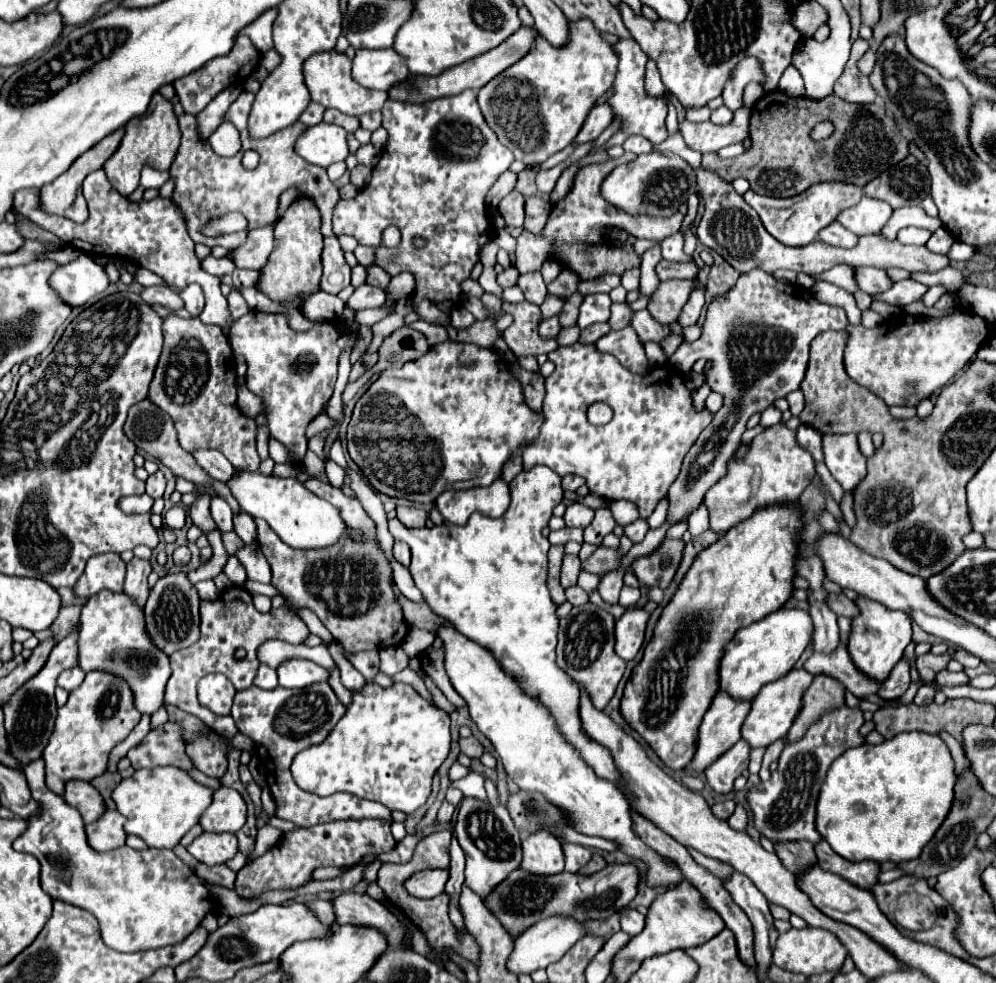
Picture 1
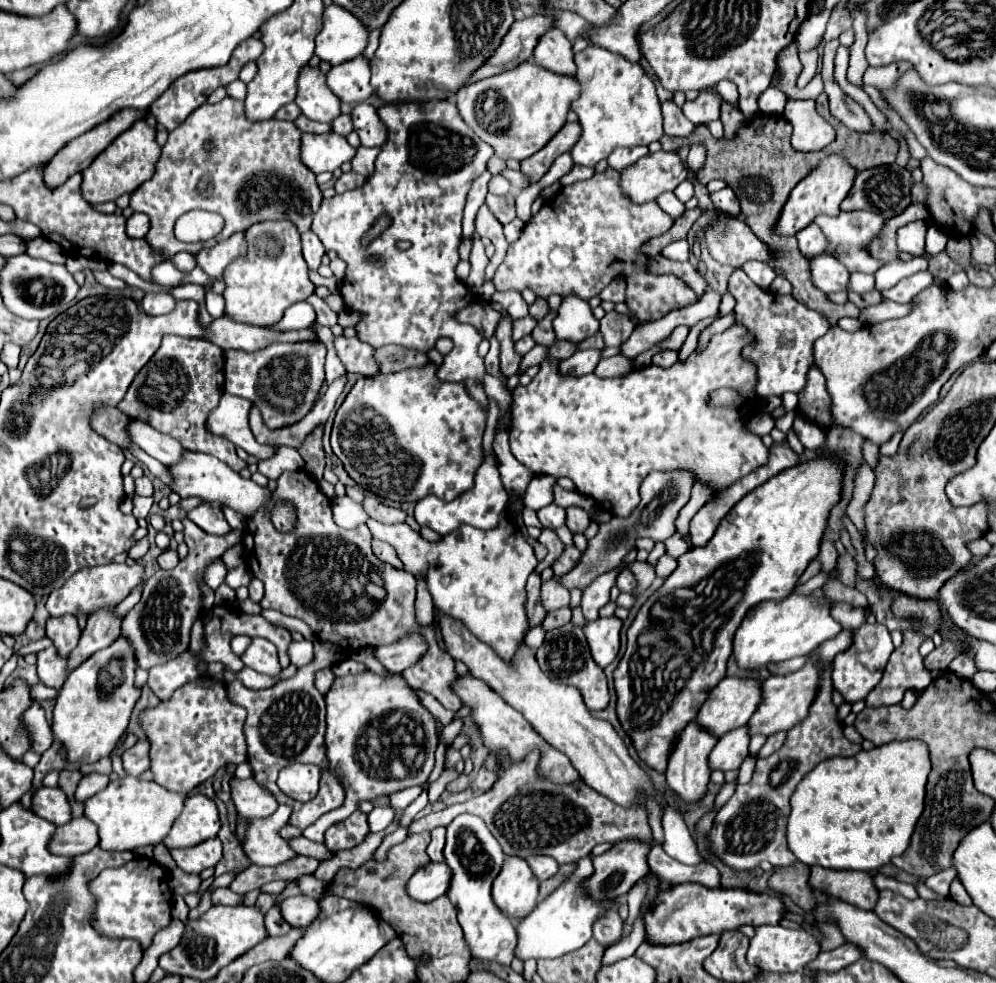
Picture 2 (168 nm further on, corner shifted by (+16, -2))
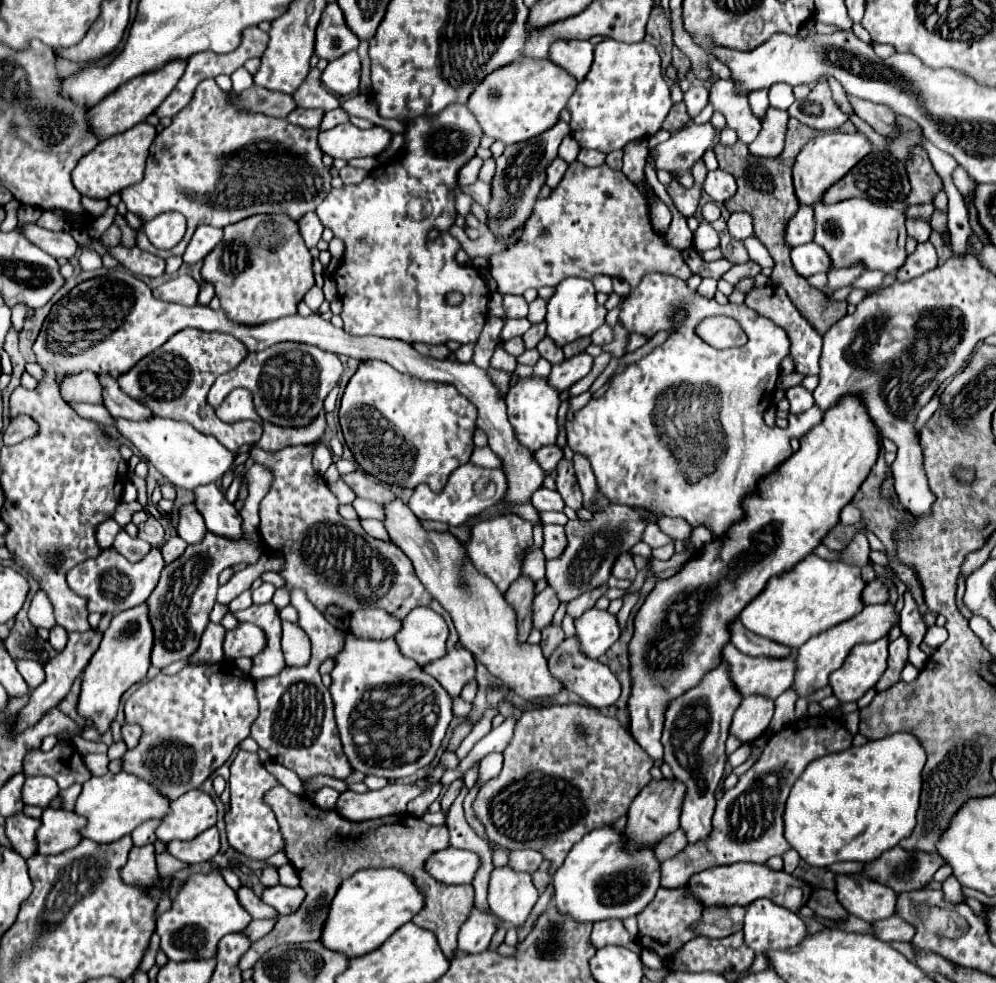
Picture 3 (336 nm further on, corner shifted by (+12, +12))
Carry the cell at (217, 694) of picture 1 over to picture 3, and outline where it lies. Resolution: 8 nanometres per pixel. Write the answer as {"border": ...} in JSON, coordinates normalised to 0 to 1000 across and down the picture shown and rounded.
{"border":[[[229,673],[187,678],[175,688],[159,686],[151,694],[143,696],[124,716],[127,734],[135,734],[143,741],[143,749],[137,761],[131,761],[122,769],[122,783],[149,793],[163,810],[175,816],[179,810],[193,802],[201,802],[235,765],[235,761],[251,749],[251,739],[259,728],[259,712],[255,704],[255,692],[239,678]]]}

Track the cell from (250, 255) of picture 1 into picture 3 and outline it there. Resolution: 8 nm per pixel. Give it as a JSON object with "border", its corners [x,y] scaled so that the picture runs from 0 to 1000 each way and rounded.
{"border":[[[201,230],[197,232],[187,256],[185,256],[185,267],[187,269],[195,269],[205,264],[205,260],[223,244],[223,234],[221,232],[213,232],[213,230]]]}

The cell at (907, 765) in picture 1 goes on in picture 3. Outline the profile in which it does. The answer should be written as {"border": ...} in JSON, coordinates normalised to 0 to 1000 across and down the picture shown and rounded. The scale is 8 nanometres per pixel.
{"border":[[[896,747],[867,759],[825,769],[813,775],[797,796],[787,822],[787,852],[813,881],[831,881],[837,877],[873,877],[886,867],[898,863],[920,840],[920,824],[926,802],[926,781],[930,765],[916,747]]]}

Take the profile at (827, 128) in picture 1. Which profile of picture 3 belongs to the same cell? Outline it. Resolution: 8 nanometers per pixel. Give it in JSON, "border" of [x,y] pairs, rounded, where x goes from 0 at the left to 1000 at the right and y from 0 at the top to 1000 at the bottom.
{"border":[[[831,83],[819,85],[811,100],[799,102],[795,110],[791,110],[791,116],[819,132],[837,132],[853,120],[853,116],[847,116],[837,104]]]}

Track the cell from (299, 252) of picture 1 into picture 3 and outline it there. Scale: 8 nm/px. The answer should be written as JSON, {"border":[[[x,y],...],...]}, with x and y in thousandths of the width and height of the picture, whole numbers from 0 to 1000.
{"border":[[[251,220],[225,232],[221,248],[205,262],[203,285],[213,289],[229,326],[261,332],[299,317],[305,299],[315,291],[313,260],[297,226],[289,220]]]}

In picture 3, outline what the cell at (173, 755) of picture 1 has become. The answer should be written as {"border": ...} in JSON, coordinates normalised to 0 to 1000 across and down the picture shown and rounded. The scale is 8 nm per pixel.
{"border":[[[122,737],[122,753],[129,761],[135,761],[141,753],[141,739],[137,737]]]}

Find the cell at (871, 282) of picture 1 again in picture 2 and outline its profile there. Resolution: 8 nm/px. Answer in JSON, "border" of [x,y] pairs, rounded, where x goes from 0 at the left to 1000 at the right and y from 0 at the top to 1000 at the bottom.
{"border":[[[819,260],[813,267],[813,275],[815,275],[815,287],[819,293],[823,293],[829,299],[835,297],[843,297],[843,295],[851,295],[851,287],[853,287],[853,277],[847,269],[843,269],[839,262],[835,260]]]}

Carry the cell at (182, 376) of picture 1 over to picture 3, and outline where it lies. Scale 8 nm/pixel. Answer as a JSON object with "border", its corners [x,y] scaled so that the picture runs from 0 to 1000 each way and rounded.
{"border":[[[185,334],[161,352],[157,358],[151,358],[145,366],[133,372],[118,385],[118,391],[129,403],[143,409],[157,423],[169,423],[173,427],[191,429],[197,437],[217,444],[231,460],[239,460],[243,452],[255,452],[263,444],[263,431],[225,431],[215,415],[207,409],[209,397],[215,387],[237,374],[249,362],[249,354],[231,340],[223,338],[203,338],[199,334]]]}

